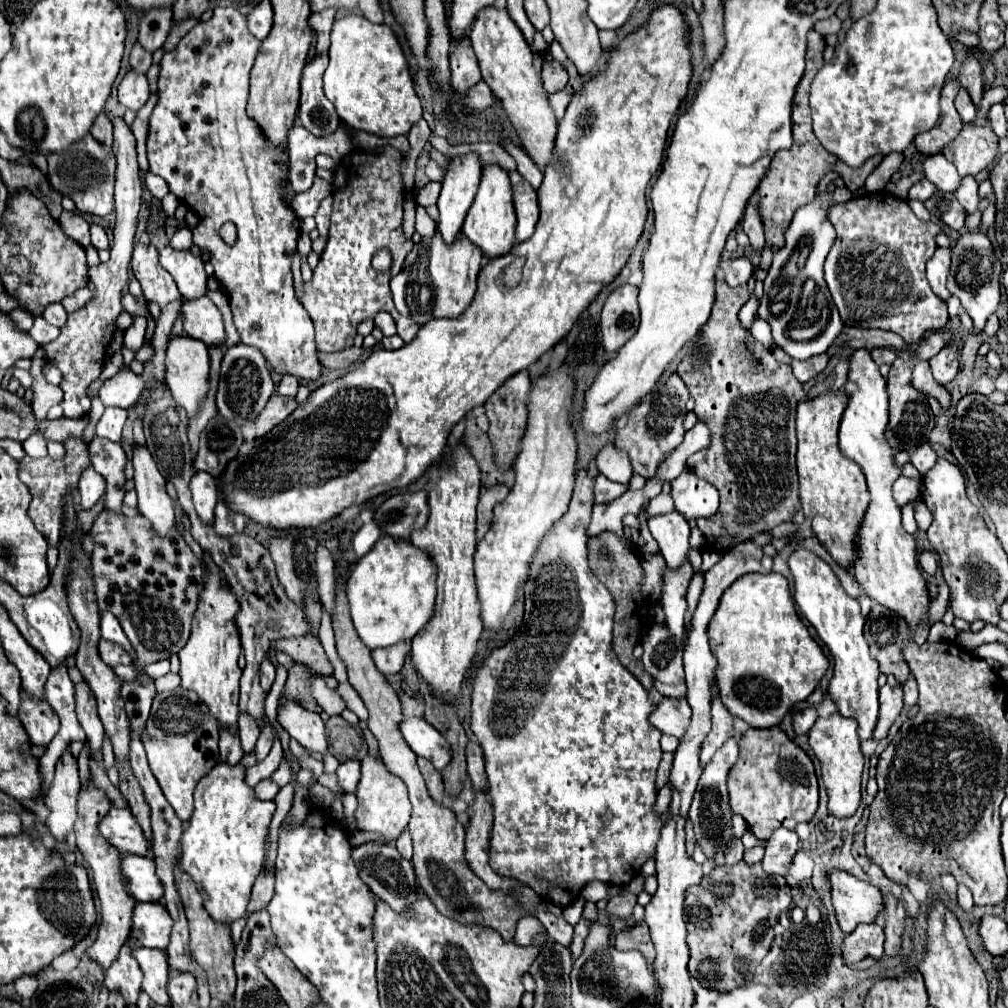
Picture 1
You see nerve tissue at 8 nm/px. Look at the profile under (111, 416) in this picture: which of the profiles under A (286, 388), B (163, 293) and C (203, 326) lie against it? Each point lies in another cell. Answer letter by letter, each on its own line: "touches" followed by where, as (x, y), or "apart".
A: apart
B: apart
C: apart

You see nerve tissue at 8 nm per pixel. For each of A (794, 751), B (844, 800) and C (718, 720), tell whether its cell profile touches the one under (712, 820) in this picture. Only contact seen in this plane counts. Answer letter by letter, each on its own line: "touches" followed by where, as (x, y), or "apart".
A: touches (726, 776)
B: apart
C: touches (717, 749)

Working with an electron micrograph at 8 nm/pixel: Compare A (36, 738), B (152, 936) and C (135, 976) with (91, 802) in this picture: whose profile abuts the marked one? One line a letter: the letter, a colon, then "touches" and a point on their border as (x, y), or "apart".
A: apart
B: touches (132, 918)
C: touches (118, 953)

